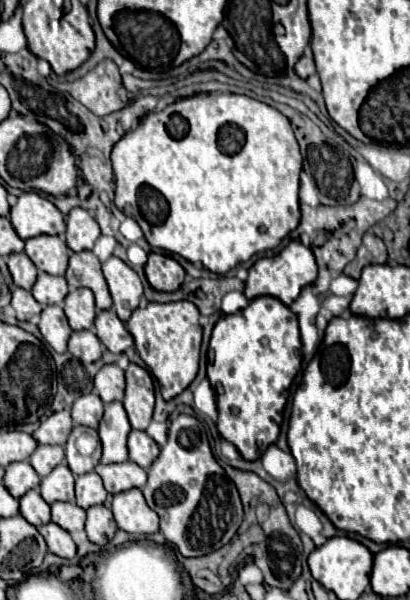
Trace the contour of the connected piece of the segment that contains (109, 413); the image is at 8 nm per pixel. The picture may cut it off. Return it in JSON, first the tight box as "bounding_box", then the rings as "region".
{"bounding_box":[100,401,130,463],"region":[[[120,401],[106,403],[104,415],[100,419],[100,441],[102,441],[102,463],[128,461],[126,437],[130,433],[130,423]]]}

